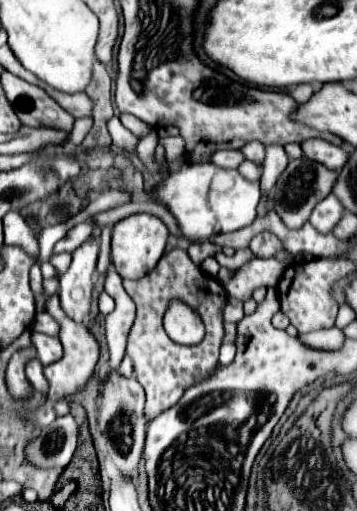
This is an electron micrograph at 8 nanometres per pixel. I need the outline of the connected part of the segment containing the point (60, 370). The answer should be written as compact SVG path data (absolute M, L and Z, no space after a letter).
M56 293L48 299L46 311L48 311L48 313L58 321L58 325L60 325L60 341L62 341L62 345L64 345L64 357L52 365L52 373L50 373L52 383L50 383L50 395L48 395L46 403L36 411L36 415L28 415L28 417L30 417L36 425L40 425L40 427L46 427L46 425L50 425L50 423L56 419L56 409L54 409L54 405L56 405L60 399L66 399L68 395L74 395L74 393L82 391L82 389L88 385L88 381L90 381L92 375L94 375L94 367L96 367L96 363L98 363L98 357L100 357L100 345L98 345L96 337L88 331L86 325L72 321L72 319L62 311Z

